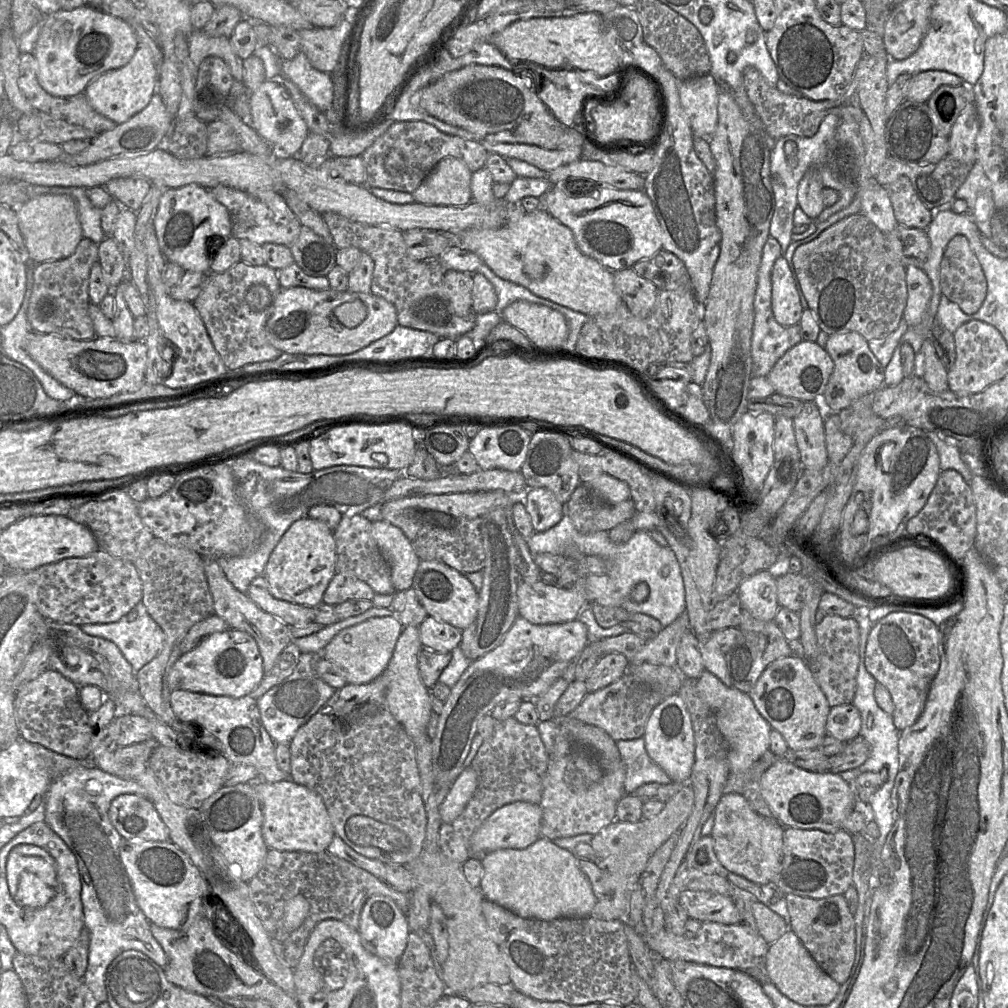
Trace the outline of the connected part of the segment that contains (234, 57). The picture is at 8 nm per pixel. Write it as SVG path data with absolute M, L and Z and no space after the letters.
M194 30L188 37L189 56L195 66L209 56L225 61L235 81L242 82L243 60L234 51L228 37L209 37L202 30Z

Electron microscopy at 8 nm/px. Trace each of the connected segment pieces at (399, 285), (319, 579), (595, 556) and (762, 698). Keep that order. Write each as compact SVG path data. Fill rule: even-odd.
M333 212L324 213L323 218L337 249L353 246L371 256L374 261L371 293L395 306L398 325L451 339L458 339L474 328L477 314L471 311L468 315L460 317L454 312L444 290L445 269L441 262L410 258L406 252L402 231L392 227L353 221Z
M309 516L295 521L272 551L264 570L270 593L277 599L314 608L336 574L336 544L333 531Z
M565 513L561 521L549 530L533 532L527 539L527 544L533 557L540 553L564 555L567 549L576 549L587 555L582 558L587 575L608 575L622 597L623 609L652 616L659 620L664 628L686 609L684 581L675 553L670 547L660 546L646 531L635 531L627 542L615 543L610 539L608 531L579 533ZM640 582L648 584L650 593L645 601L636 602L632 599L631 593Z
M794 653L773 661L749 695L772 729L782 734L789 749L817 749L826 735L826 722L831 706L801 654Z

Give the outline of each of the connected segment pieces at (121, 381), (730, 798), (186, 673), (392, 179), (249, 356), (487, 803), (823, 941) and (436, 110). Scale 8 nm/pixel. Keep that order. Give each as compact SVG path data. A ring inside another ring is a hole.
M31 329L25 338L25 350L50 376L86 398L108 398L119 393L135 392L144 383L147 362L144 341L123 343L109 337L75 340L56 334L41 334Z
M725 793L715 808L712 830L715 854L724 872L733 872L757 884L773 883L781 868L785 827L777 818L758 814L743 794Z
M229 628L211 634L193 650L182 654L171 667L167 682L170 691L187 690L240 698L249 695L263 676L263 659L255 639L244 631Z
M402 121L390 125L361 157L366 170L366 186L413 193L444 157L457 158L473 173L485 167L488 155L477 142L445 134L423 121Z
M241 260L223 273L207 274L202 290L192 304L227 370L275 360L283 353L266 337L266 323L280 290L278 271L266 264L251 266Z
M515 717L495 722L492 736L484 740L472 760L477 787L463 812L439 829L440 851L450 860L463 864L470 858L469 841L475 830L498 808L516 801L539 804L549 755L536 725L520 723Z
M786 894L789 929L799 938L819 967L839 985L850 978L855 959L855 924L843 895L811 899Z
M472 64L447 72L421 90L419 106L429 115L467 130L490 144L528 144L547 150L565 142L565 130L528 83L513 71Z

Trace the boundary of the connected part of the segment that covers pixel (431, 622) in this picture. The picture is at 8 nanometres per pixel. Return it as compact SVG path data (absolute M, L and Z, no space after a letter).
M427 616L419 625L419 635L424 648L436 653L450 653L460 645L462 630Z

